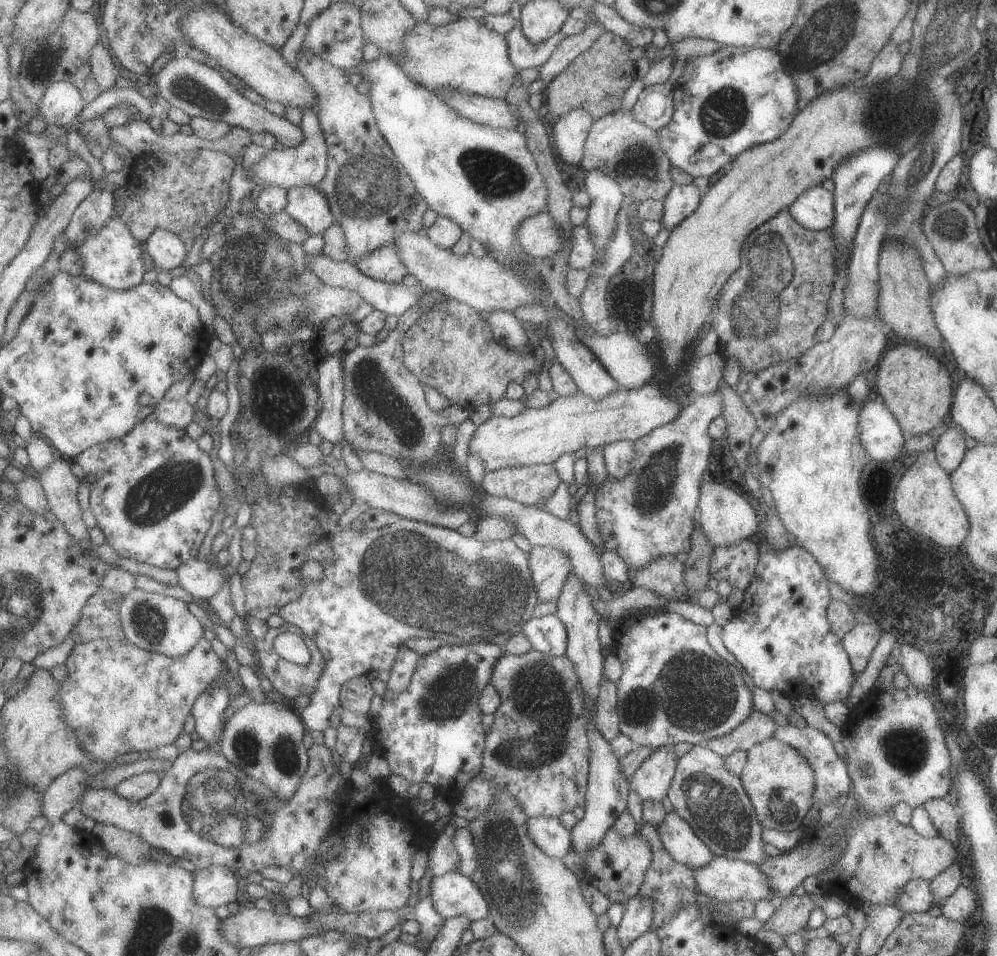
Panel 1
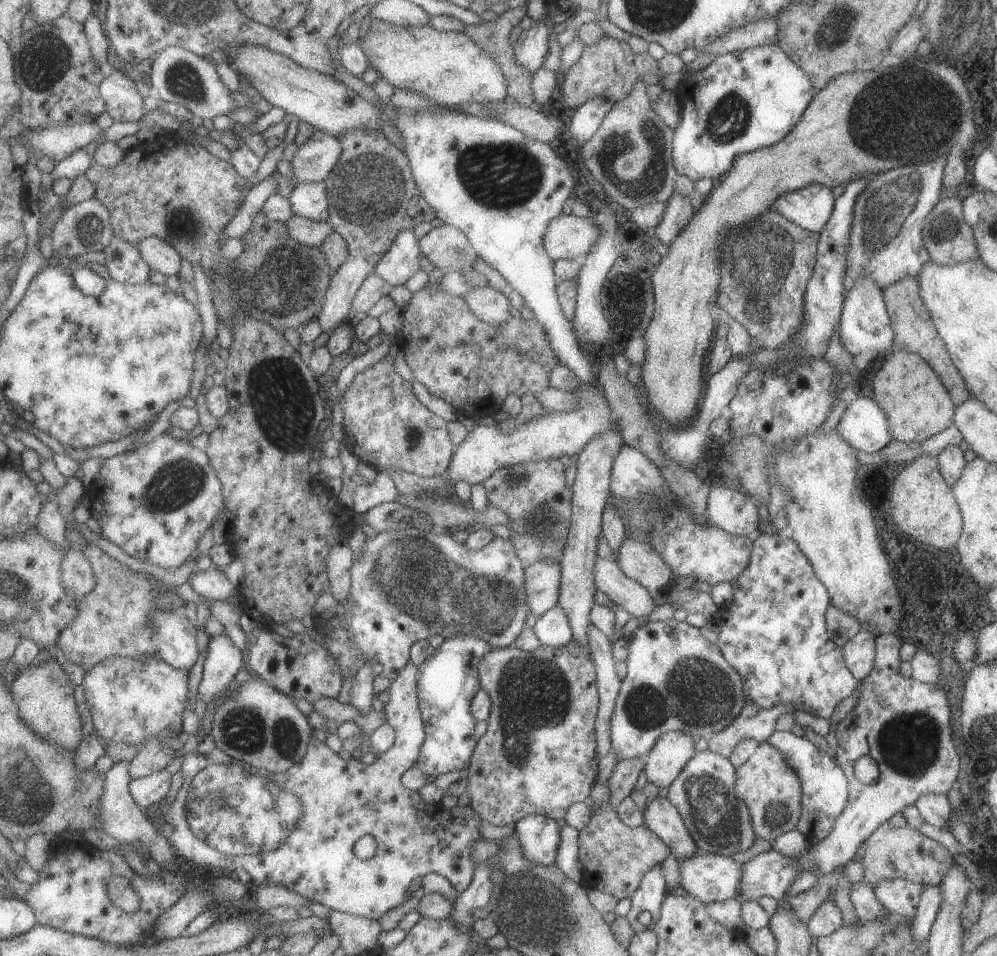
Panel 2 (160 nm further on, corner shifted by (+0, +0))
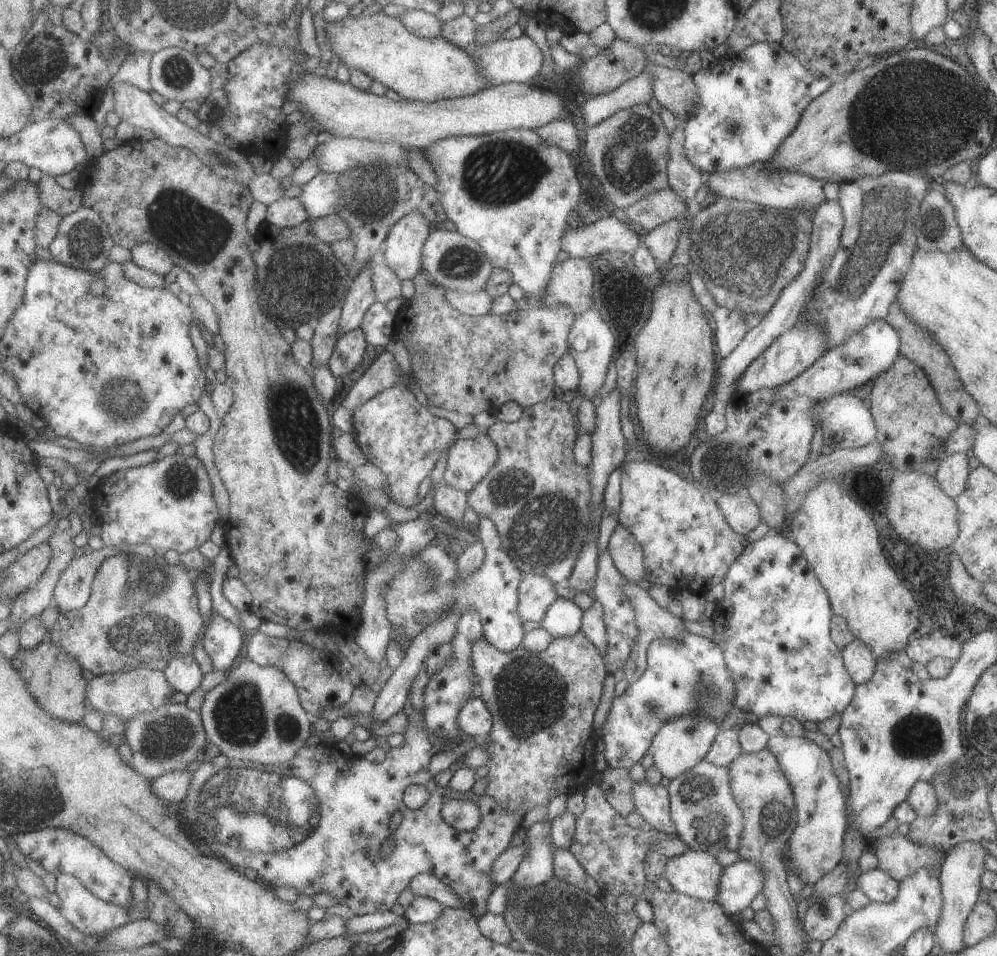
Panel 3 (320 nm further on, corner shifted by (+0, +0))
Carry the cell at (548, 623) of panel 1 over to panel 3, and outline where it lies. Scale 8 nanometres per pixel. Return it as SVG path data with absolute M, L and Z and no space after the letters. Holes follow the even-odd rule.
M557 597L546 610L539 626L543 627L552 638L571 636L580 630L582 611L577 600Z

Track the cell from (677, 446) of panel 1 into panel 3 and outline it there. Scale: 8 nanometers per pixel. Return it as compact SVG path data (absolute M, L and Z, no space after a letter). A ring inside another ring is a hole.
M825 199L819 203L814 210L814 215L811 219L812 227L810 232L809 248L799 274L788 282L775 299L775 302L770 306L766 315L761 319L757 326L749 329L749 332L743 336L740 343L729 353L717 362L717 370L715 372L715 382L711 393L713 402L721 400L724 402L731 401L730 396L735 392L735 380L740 377L746 366L757 356L760 355L780 334L789 330L795 323L798 322L799 313L802 312L802 306L810 299L812 290L822 280L823 273L835 254L840 243L842 233L843 217L838 199L830 201Z

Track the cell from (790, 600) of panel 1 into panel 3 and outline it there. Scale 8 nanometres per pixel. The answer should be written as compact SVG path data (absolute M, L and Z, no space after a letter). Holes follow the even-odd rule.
M769 531L761 539L747 543L739 553L739 556L729 565L721 583L724 588L724 593L723 602L720 605L723 614L725 614L725 618L727 618L727 628L725 628L725 632L721 636L721 643L718 644L718 647L721 649L724 663L732 676L731 680L734 684L732 708L742 711L744 714L751 712L759 718L767 716L768 714L791 716L791 718L798 720L800 723L806 720L817 723L826 718L831 718L833 714L842 713L849 702L851 702L851 698L853 698L855 684L845 670L841 650L835 646L835 643L830 637L830 618L833 612L827 593L807 564L801 549L792 539L783 538L781 534Z

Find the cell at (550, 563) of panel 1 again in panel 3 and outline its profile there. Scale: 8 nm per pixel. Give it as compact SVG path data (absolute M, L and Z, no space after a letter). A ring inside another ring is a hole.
M522 575L522 580L518 584L518 615L525 623L532 622L539 624L546 614L550 604L558 597L553 589L554 583L548 578L539 575Z

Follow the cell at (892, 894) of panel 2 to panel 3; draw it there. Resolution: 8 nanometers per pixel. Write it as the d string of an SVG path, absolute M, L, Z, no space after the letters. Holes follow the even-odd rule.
M879 868L860 872L854 883L870 901L875 902L889 902L898 889L898 882Z

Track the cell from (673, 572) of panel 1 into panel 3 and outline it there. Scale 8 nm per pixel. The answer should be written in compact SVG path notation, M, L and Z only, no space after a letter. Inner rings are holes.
M618 524L613 529L606 551L609 553L615 568L628 581L633 582L640 578L646 578L641 545L623 525Z

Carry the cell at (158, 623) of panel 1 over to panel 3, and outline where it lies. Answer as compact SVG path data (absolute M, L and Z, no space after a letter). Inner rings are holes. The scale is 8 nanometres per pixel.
M176 655L164 673L174 690L187 696L195 692L205 678L205 673L193 655Z

